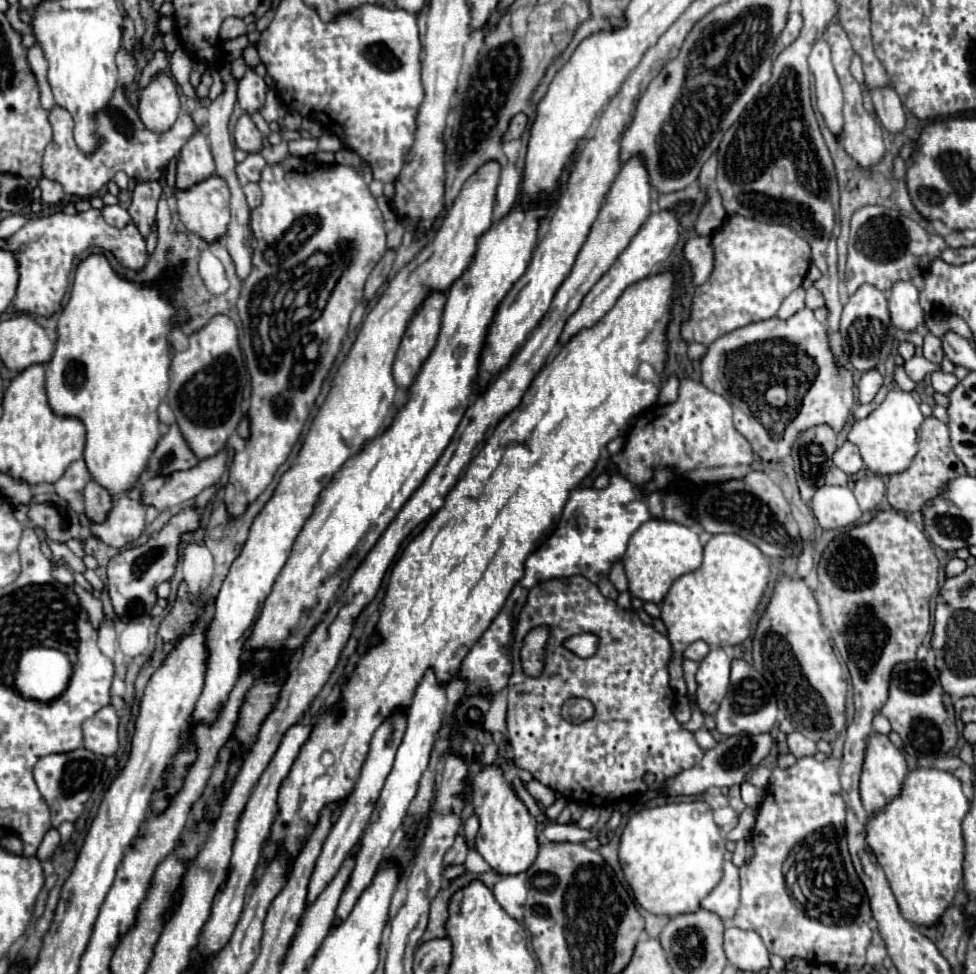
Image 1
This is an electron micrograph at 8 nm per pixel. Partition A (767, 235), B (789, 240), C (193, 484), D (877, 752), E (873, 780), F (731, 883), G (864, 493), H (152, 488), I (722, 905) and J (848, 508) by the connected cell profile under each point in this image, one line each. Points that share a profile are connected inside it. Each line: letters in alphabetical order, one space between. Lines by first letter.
A B
C H
D E
F I
G
J

